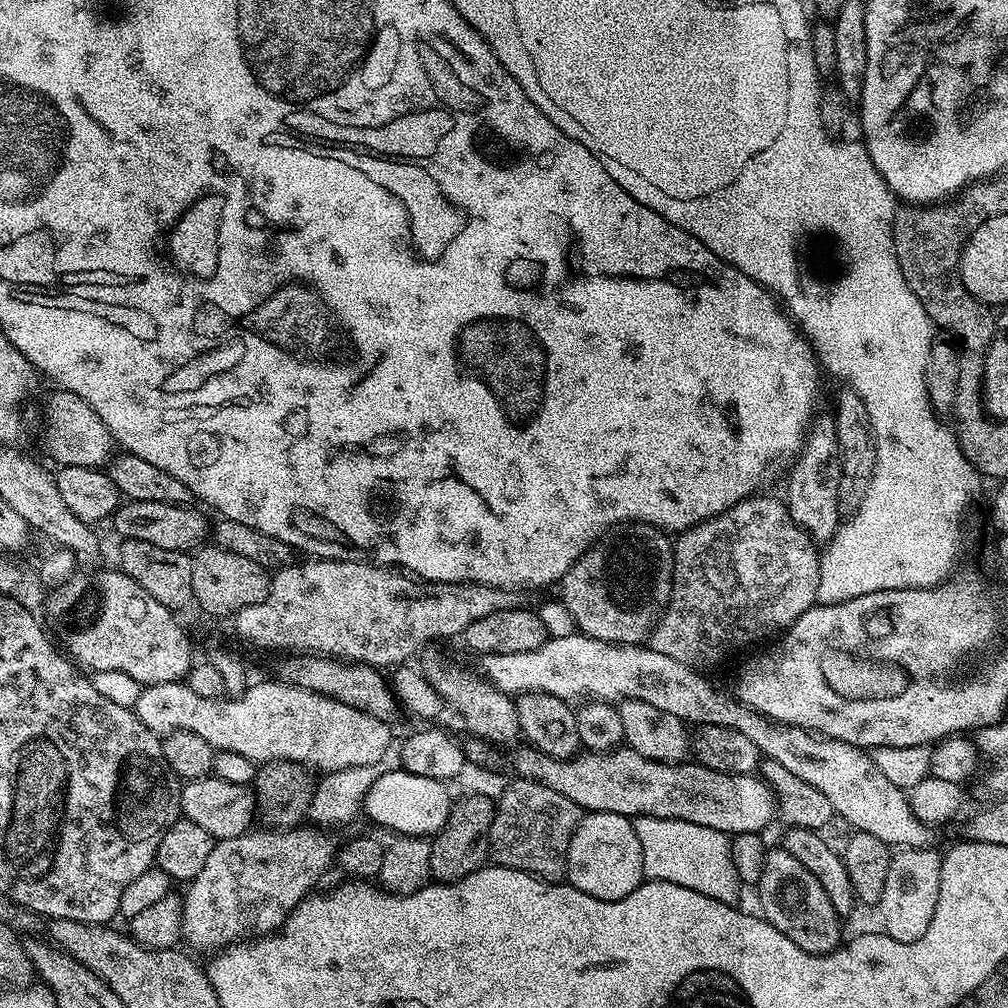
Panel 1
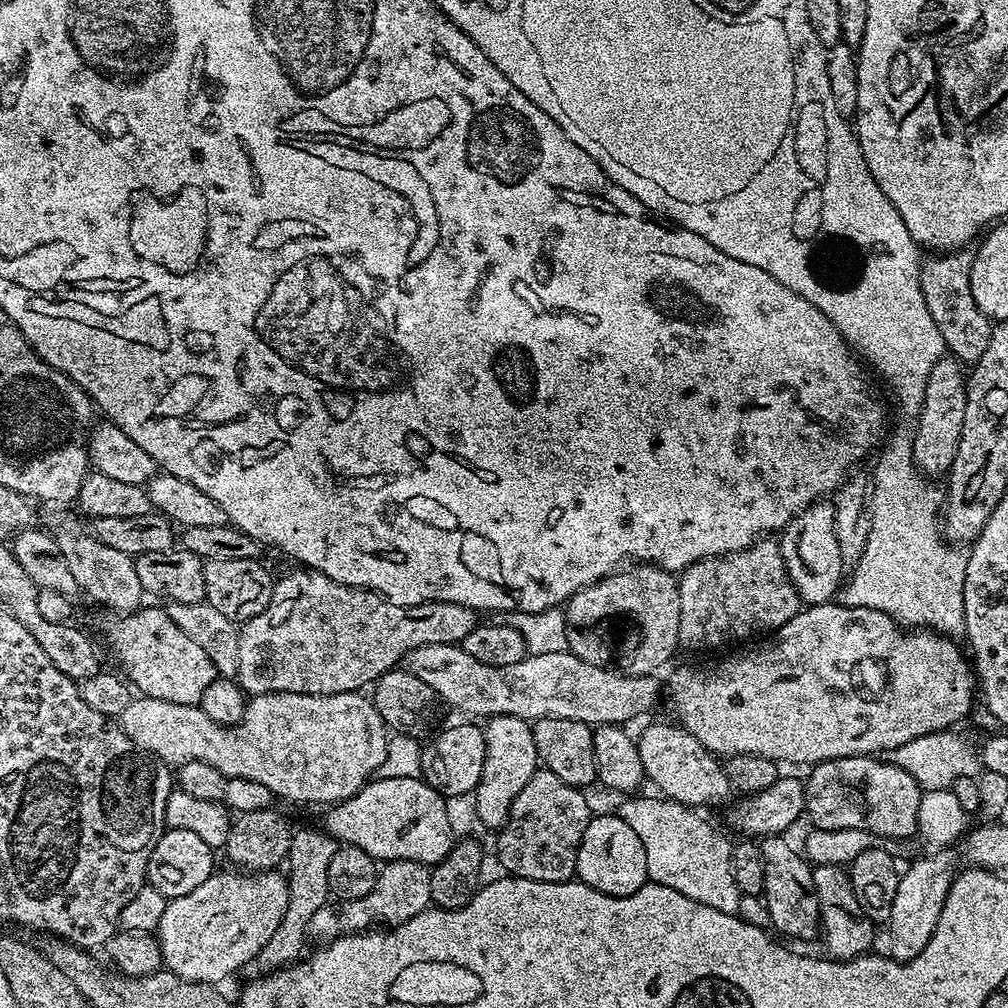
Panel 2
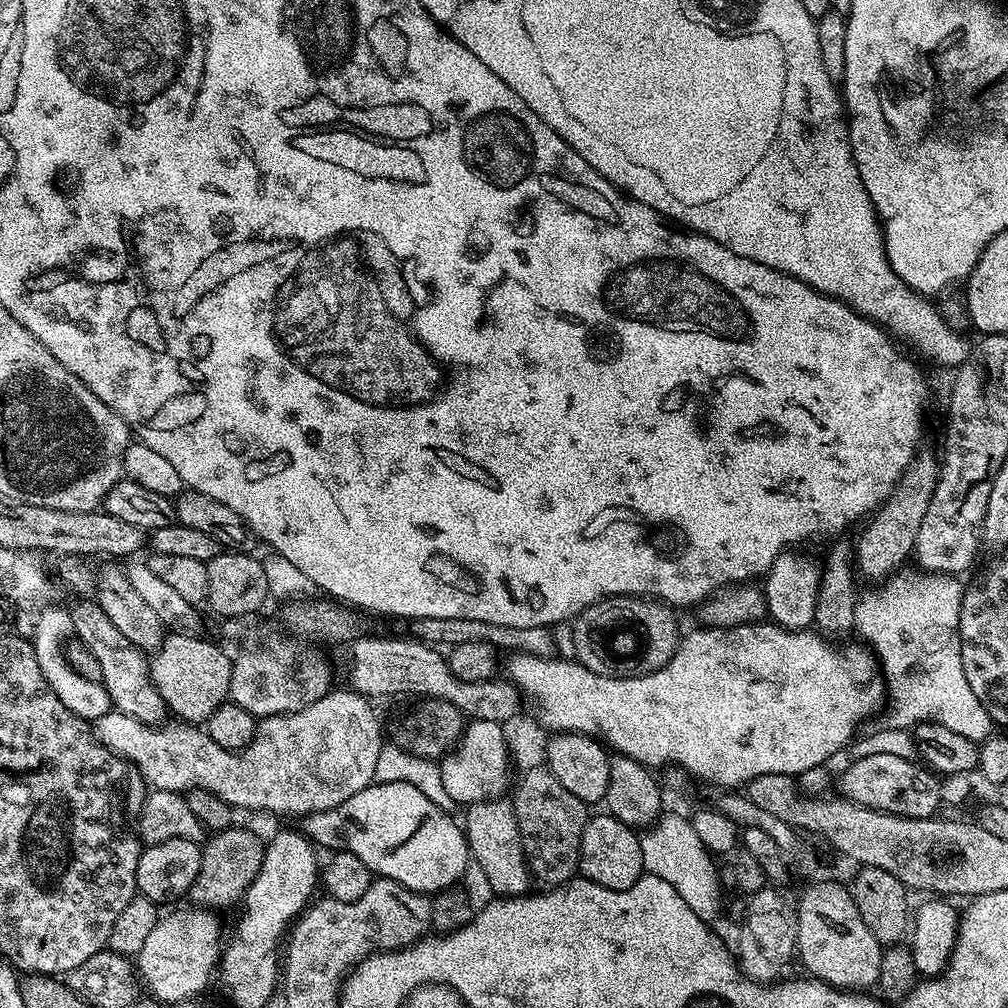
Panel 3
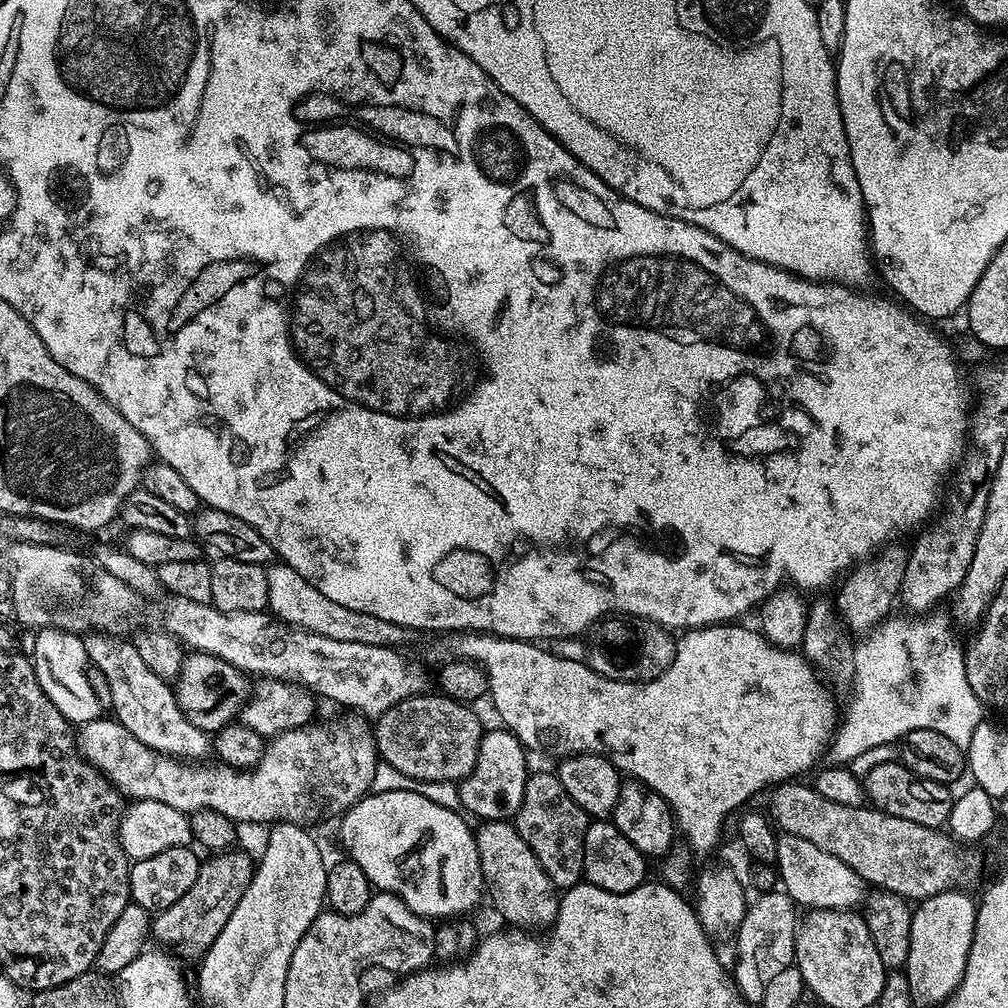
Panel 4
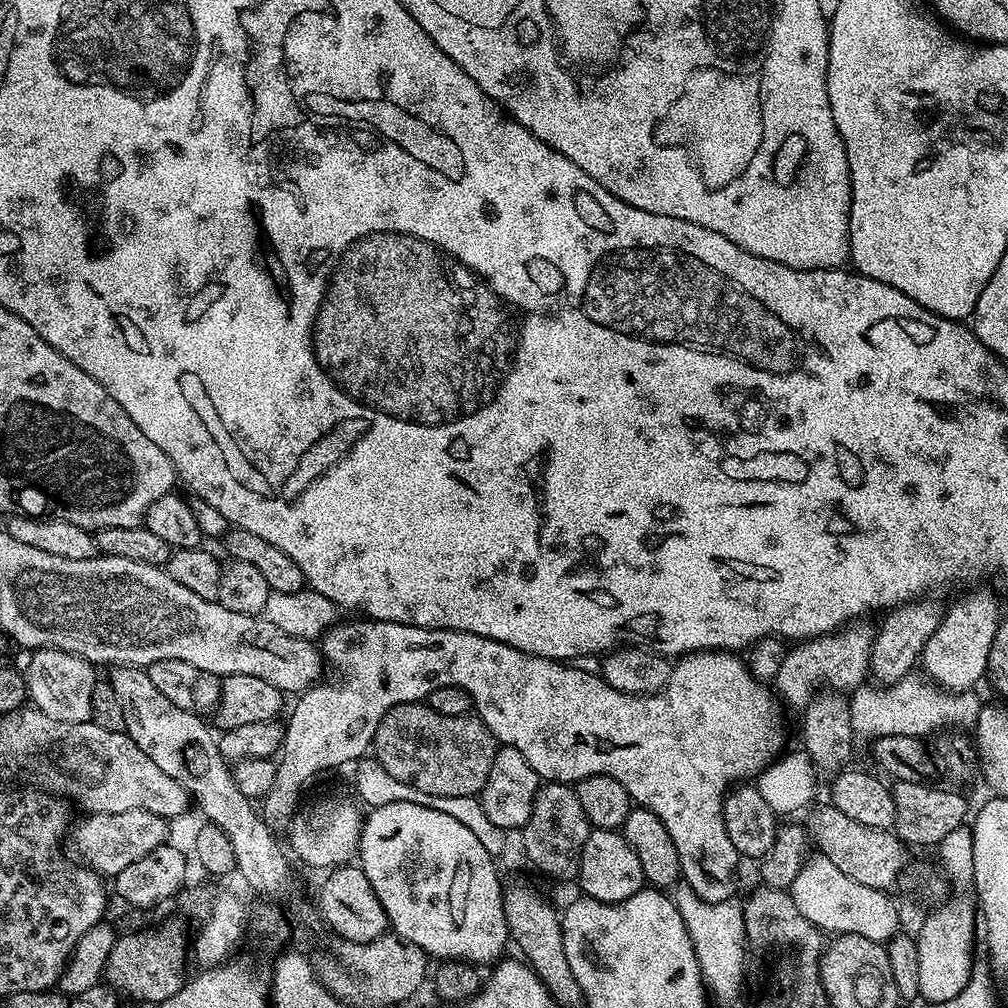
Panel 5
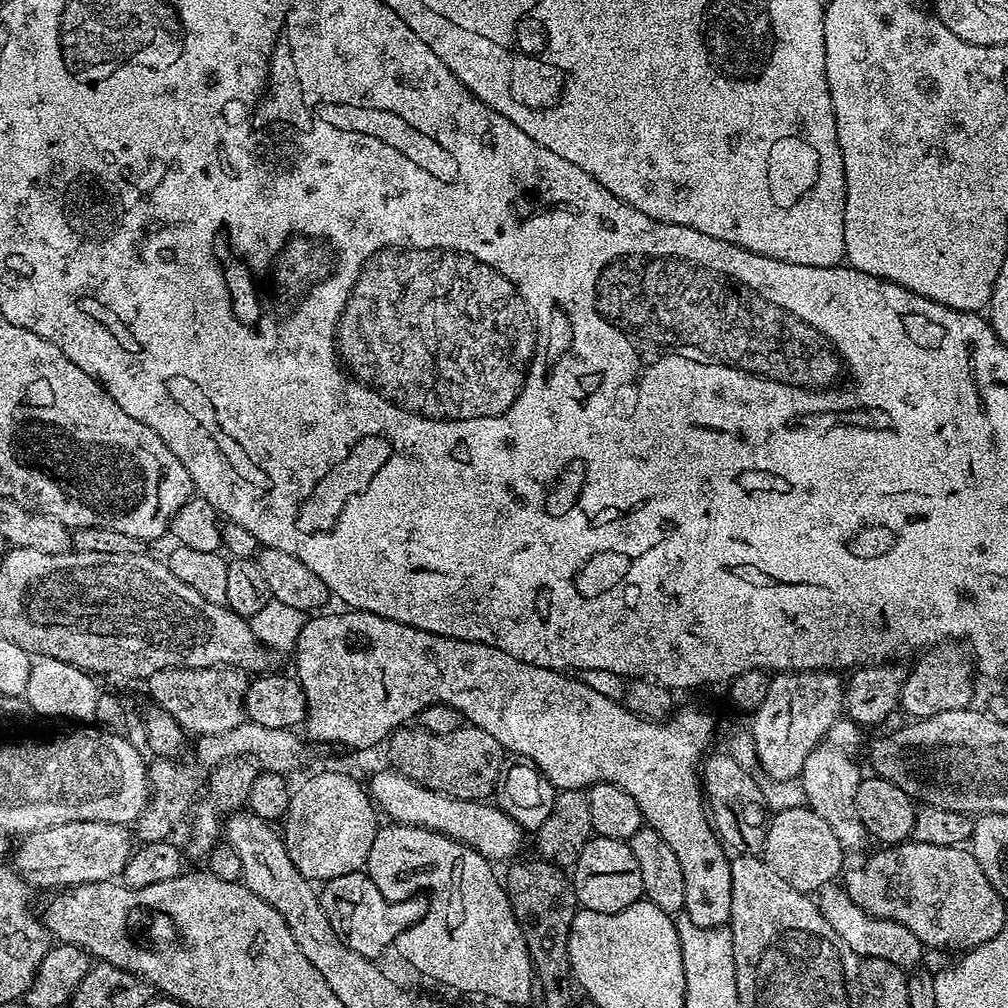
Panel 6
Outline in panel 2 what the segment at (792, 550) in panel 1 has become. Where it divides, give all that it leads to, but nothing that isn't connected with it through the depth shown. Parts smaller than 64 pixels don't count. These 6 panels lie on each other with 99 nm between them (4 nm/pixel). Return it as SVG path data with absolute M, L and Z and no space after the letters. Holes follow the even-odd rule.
M761 538L740 552L727 552L725 556L708 556L694 562L679 573L680 585L680 639L692 648L720 648L735 640L748 642L755 632L768 634L781 628L794 618L802 607L800 596L794 590L782 562L779 543L772 538Z

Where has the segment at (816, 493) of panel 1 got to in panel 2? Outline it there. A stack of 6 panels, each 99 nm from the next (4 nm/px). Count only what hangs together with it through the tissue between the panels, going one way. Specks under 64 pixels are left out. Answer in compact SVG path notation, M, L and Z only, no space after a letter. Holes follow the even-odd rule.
M817 502L799 509L793 515L791 522L779 533L778 543L782 554L782 562L786 566L786 574L801 601L808 606L829 603L835 597L832 595L835 594L836 587L838 587L837 592L841 587L842 576L840 580L840 574L846 568L842 562L842 552L838 550L838 540L834 538L834 503Z

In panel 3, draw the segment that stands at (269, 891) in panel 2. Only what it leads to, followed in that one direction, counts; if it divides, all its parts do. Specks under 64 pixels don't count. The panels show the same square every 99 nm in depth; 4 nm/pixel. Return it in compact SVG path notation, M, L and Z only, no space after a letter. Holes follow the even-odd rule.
M188 906L185 912L161 915L160 921L150 930L146 943L135 957L143 987L153 997L170 1006L174 1002L199 997L208 983L213 983L214 969L219 965L222 951L220 920L215 911L199 906Z

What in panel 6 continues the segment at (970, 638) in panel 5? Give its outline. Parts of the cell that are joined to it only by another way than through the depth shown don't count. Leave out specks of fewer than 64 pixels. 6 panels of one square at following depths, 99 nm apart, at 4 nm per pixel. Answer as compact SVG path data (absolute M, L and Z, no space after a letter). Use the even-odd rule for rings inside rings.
M937 646L931 650L925 651L919 657L920 660L905 675L902 694L900 695L901 713L905 712L908 718L925 720L934 714L942 714L946 710L962 710L969 707L972 701L972 676L974 677L974 668L970 663L969 657L963 651L959 652L956 646Z

